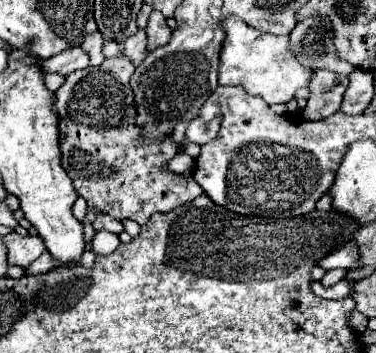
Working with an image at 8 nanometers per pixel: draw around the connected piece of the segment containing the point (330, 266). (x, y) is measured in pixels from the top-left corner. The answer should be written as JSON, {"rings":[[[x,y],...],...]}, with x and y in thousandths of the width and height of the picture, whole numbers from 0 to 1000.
{"rings":[[[926,686],[920,697],[894,703],[888,714],[878,714],[867,731],[851,737],[851,754],[862,765],[888,765],[888,759],[910,759],[910,765],[931,765],[952,748],[952,697],[947,686]]]}

